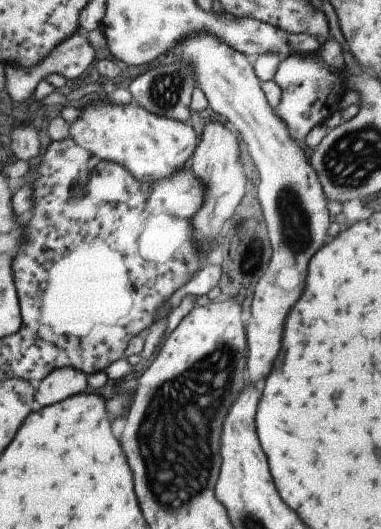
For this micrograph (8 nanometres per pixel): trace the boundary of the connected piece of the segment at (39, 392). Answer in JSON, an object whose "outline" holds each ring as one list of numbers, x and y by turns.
{"outline":[[70,366,54,368,40,380,38,388,34,390,34,400,40,406,48,406,74,394,82,394,88,386,86,377,80,370,74,370]]}

